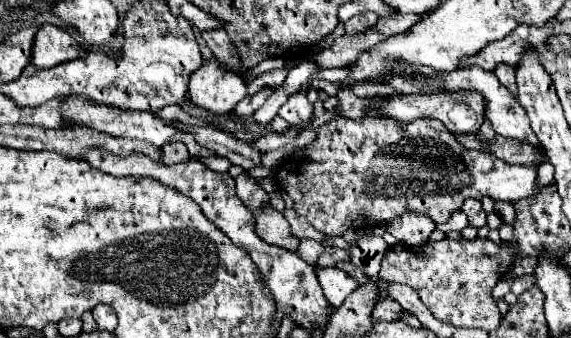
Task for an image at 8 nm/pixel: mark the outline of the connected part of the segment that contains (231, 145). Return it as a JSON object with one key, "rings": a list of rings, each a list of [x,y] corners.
{"rings":[[[176,124],[176,126],[182,130],[188,130],[188,132],[194,132],[194,138],[198,144],[214,150],[218,156],[228,158],[232,164],[238,164],[244,170],[250,170],[250,168],[256,168],[262,164],[260,152],[254,146],[250,146],[250,142],[236,140],[230,134],[210,128],[210,126],[206,126],[206,128],[188,126],[188,124]]]}

